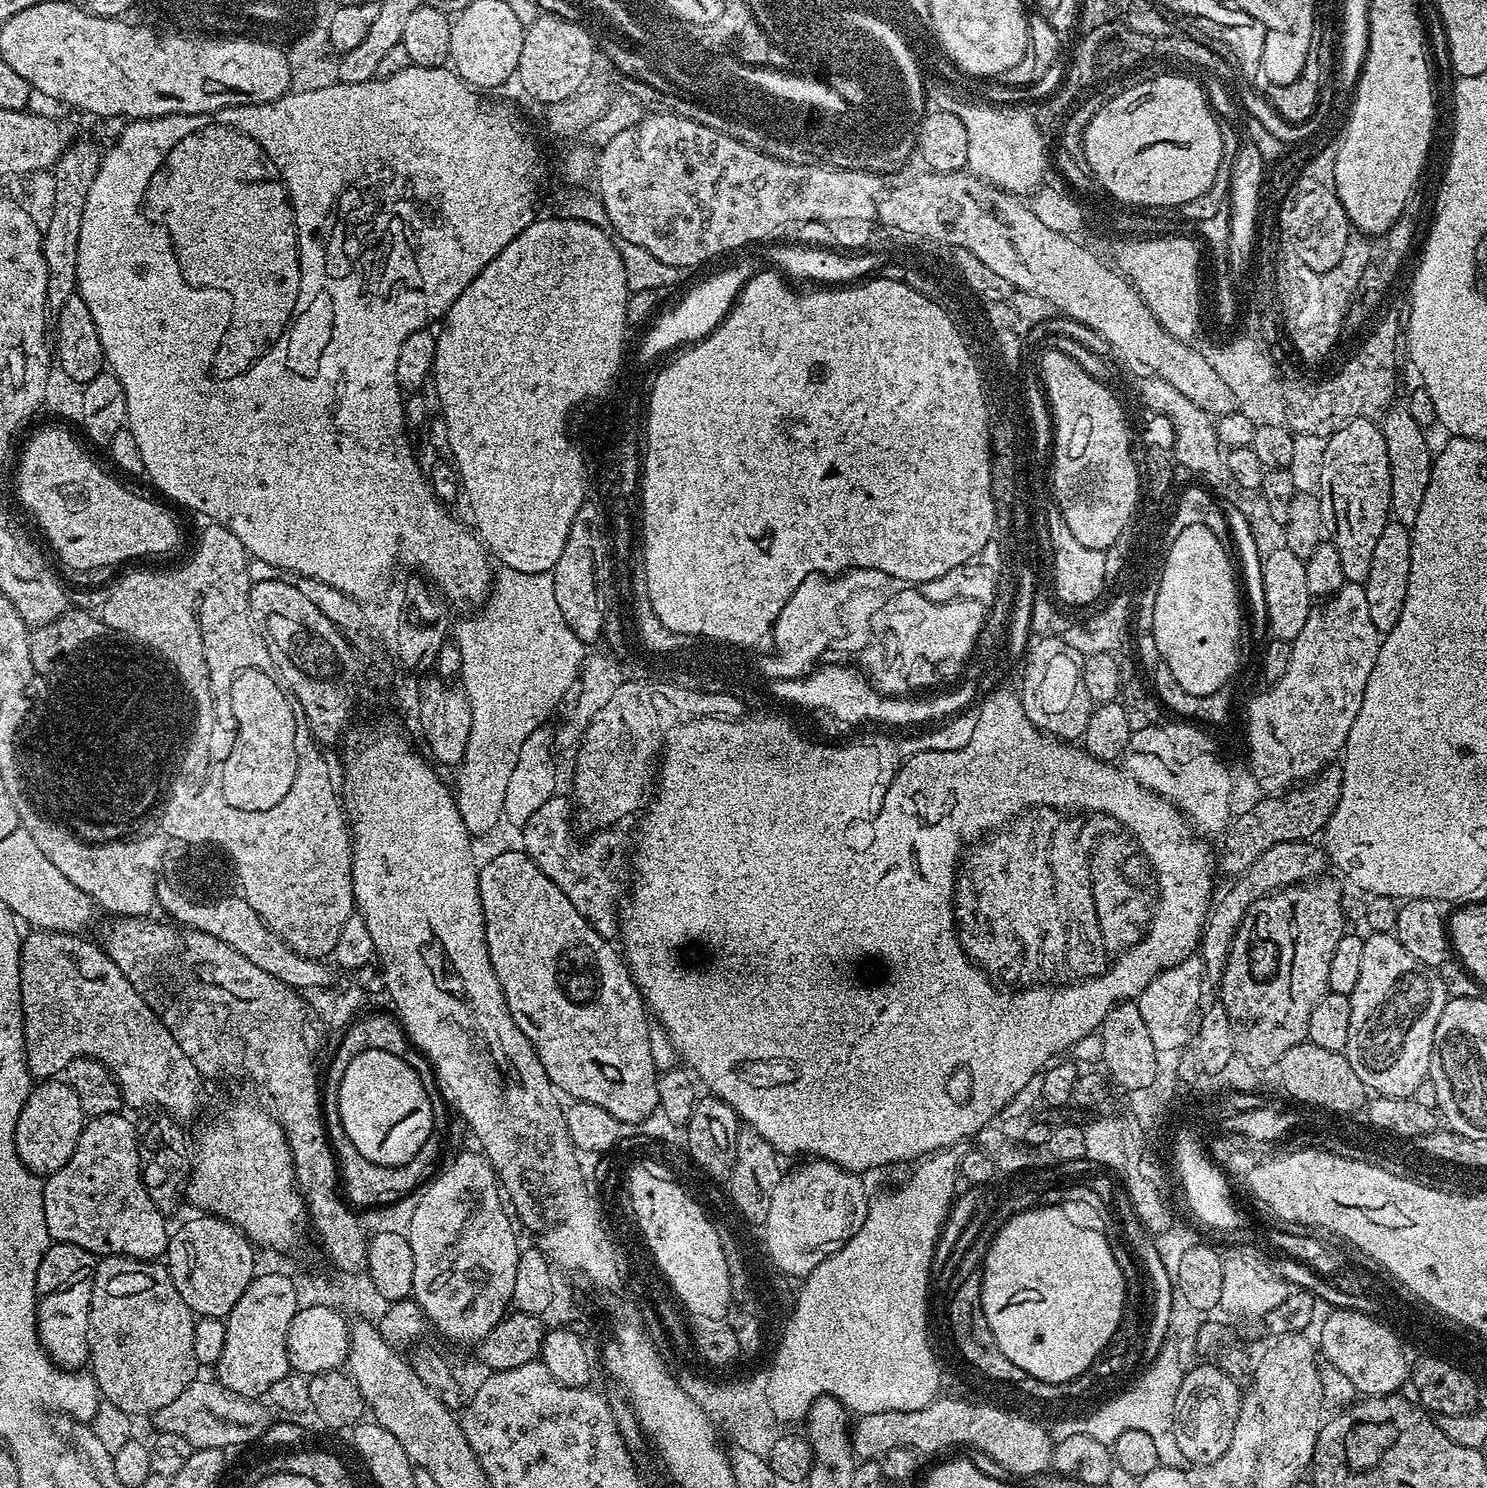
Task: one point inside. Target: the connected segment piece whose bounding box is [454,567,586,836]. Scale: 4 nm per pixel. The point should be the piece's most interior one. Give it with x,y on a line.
519,656

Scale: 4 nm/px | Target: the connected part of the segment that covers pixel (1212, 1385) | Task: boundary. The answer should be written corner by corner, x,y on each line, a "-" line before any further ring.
1215,1363
1185,1371
1178,1386
1172,1423
1177,1431
1178,1448
1189,1465
1207,1466
1226,1454
1226,1446
1230,1446
1234,1434
1234,1422
1238,1422
1241,1399
1242,1389

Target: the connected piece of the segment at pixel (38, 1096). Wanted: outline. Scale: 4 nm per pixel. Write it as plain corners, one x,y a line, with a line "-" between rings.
44,1078
29,1092
14,1130
16,1153
21,1162
37,1174
56,1172
74,1154
86,1117
78,1094
63,1078

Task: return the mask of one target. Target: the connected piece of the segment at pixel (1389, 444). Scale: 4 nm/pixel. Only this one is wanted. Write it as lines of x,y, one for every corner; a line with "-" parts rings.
1393,406
1382,417
1382,431
1386,438
1386,450
1390,458
1390,498
1395,523
1411,525
1418,518
1422,498
1426,498
1426,486
1432,477
1433,449
1428,449
1428,440
1420,424
1404,408

